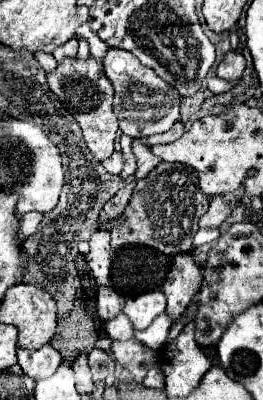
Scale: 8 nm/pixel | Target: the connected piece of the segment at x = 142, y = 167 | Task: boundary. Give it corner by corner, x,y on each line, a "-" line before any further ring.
133,140
133,154
137,158
137,178
145,178
161,160
157,156
153,156
151,148
145,146
141,140

